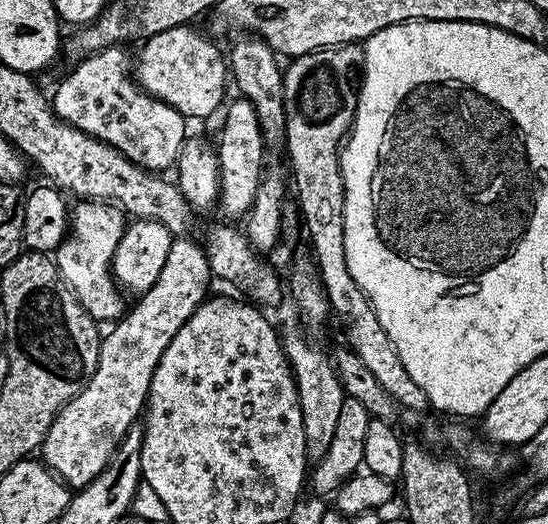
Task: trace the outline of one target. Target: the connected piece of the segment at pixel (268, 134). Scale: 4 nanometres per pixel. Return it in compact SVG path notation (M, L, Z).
M240 35L230 49L230 77L240 88L239 96L243 100L251 102L256 114L260 130L264 132L264 144L269 150L276 149L285 144L286 138L284 128L286 127L286 103L284 102L284 69L282 68L281 58L270 48L262 38L255 35Z

